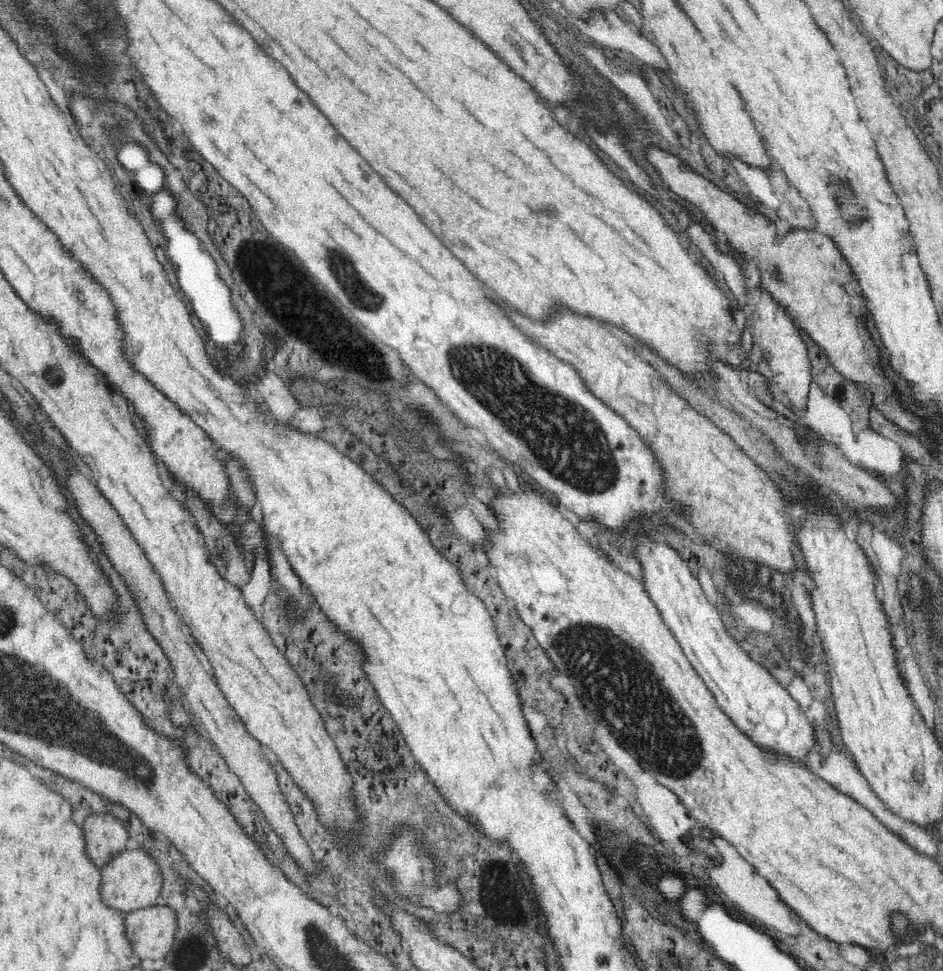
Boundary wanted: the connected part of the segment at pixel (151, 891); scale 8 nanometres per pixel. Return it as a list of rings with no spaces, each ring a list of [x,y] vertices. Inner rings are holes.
[[[144,849],[124,850],[113,856],[100,868],[99,893],[101,901],[114,910],[129,913],[136,909],[158,904],[162,873],[159,866]]]

